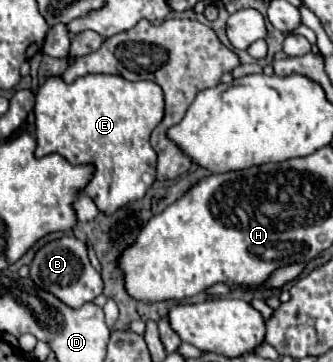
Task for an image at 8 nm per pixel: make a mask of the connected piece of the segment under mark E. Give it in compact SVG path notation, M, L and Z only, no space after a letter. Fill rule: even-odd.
M86 74L76 78L72 84L64 82L62 76L50 76L36 92L36 156L42 158L46 154L60 154L70 164L94 164L96 176L84 188L100 212L112 214L120 206L140 200L146 190L152 186L156 176L156 152L150 146L150 134L156 124L164 116L164 94L158 84L152 82L130 82L122 76L112 74Z

